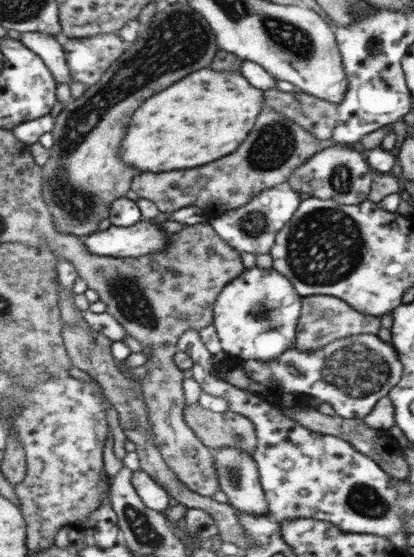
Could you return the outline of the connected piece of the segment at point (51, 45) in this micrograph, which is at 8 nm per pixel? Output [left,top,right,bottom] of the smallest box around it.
[18,31,71,83]

